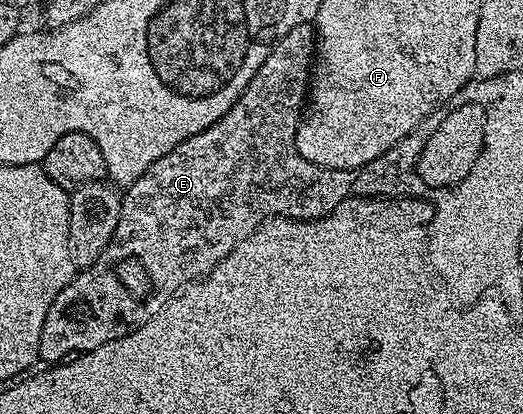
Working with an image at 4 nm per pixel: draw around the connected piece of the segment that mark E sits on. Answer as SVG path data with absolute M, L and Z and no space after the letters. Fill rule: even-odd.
M310 23L293 25L285 37L281 37L271 47L269 57L261 61L255 70L254 77L249 85L237 97L235 104L213 125L209 125L201 133L181 141L170 151L165 153L137 181L126 188L122 196L123 204L117 221L117 229L105 245L107 259L99 259L96 263L86 264L76 270L75 275L57 293L53 305L49 305L49 313L45 313L45 325L41 329L39 342L39 359L47 365L64 362L84 351L97 349L97 345L105 345L117 337L125 337L133 329L149 321L167 303L170 295L176 294L186 283L202 280L216 265L228 255L232 249L257 225L268 222L277 215L288 215L303 219L303 211L299 205L309 207L305 209L305 219L321 217L322 211L329 204L336 204L343 200L354 200L365 185L363 177L380 177L386 179L399 172L408 172L416 168L419 155L426 147L426 141L434 133L435 127L441 124L444 117L442 110L429 113L419 124L397 145L393 145L381 157L369 161L363 167L353 171L331 171L323 167L323 179L329 174L329 187L325 188L325 197L309 197L309 199L287 199L287 197L259 197L259 195L299 195L299 159L295 144L295 128L301 122L301 112L305 107L305 100L309 95L309 80L313 75L313 60L317 54L317 31ZM123 263L134 264L139 267L143 276L147 276L156 286L155 295L123 295Z

